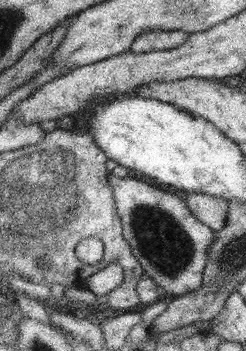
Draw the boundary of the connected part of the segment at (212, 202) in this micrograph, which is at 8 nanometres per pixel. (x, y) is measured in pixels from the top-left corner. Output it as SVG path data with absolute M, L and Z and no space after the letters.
M186 192L184 201L189 212L214 232L220 231L225 225L228 201L223 198L199 192Z

